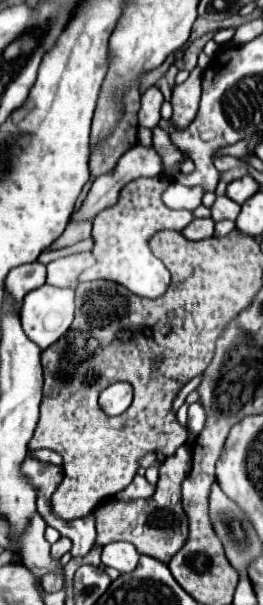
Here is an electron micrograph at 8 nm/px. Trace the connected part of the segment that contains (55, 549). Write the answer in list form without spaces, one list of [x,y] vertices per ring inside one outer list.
[[[60,538],[56,544],[52,544],[52,558],[54,560],[58,560],[58,558],[62,558],[66,552],[70,552],[70,548],[72,548],[72,544],[70,544],[70,540],[68,538]]]

